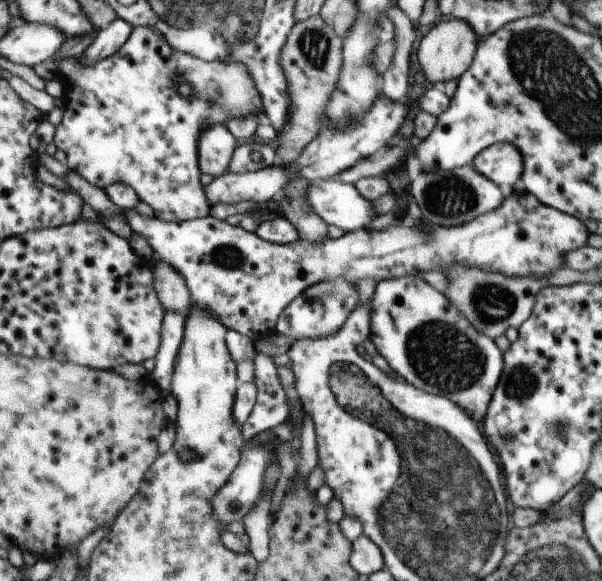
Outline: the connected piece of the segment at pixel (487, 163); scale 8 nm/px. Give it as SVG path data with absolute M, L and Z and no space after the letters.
M510 142L493 143L481 150L471 164L488 180L498 184L505 197L519 186L521 174L525 172L523 155Z

